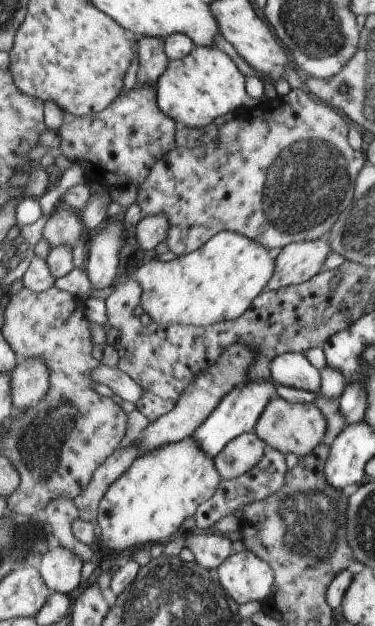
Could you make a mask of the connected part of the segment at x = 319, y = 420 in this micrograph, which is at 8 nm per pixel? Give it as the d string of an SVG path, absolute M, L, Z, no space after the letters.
M275 396L270 404L264 408L262 416L254 428L255 433L265 442L267 447L272 447L282 454L293 453L298 458L312 454L327 436L329 424L326 416L314 403L296 404Z

